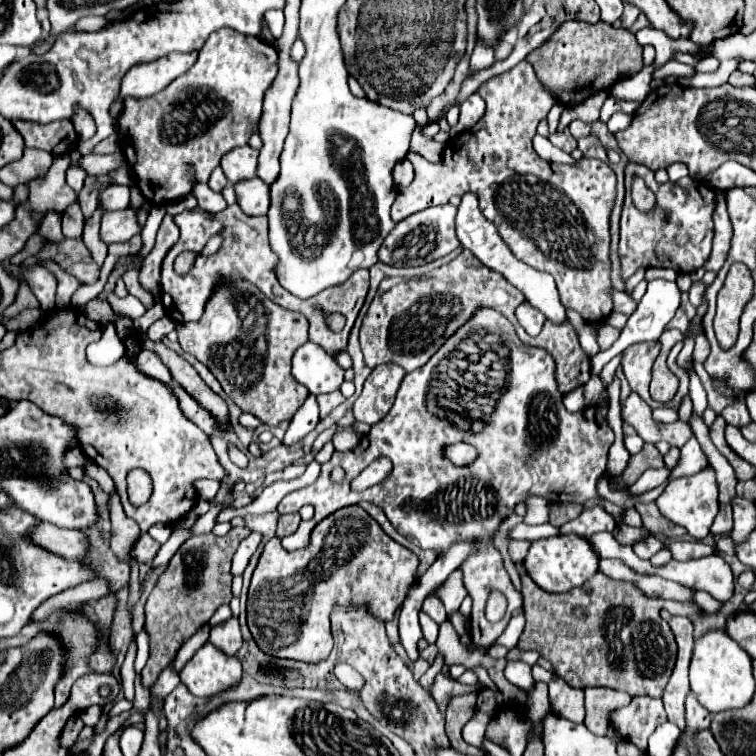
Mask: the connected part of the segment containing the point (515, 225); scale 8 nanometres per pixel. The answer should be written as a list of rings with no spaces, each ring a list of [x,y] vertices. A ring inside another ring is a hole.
[[[520,62],[514,70],[500,74],[486,84],[480,86],[478,94],[486,100],[484,118],[470,130],[464,130],[446,142],[442,152],[442,160],[438,164],[430,164],[426,158],[418,154],[408,154],[408,160],[414,164],[416,176],[412,184],[396,196],[392,206],[392,220],[400,222],[414,212],[426,210],[430,206],[440,206],[456,196],[456,190],[474,192],[480,200],[482,214],[498,226],[498,234],[510,248],[510,252],[526,262],[532,268],[546,270],[554,276],[560,300],[566,308],[574,308],[588,322],[604,322],[612,312],[610,290],[610,234],[608,234],[608,218],[614,204],[616,194],[616,176],[610,166],[602,160],[582,158],[576,164],[554,164],[542,160],[534,148],[532,138],[542,120],[546,120],[550,108],[558,102],[548,88],[536,78],[532,66],[528,62]]]

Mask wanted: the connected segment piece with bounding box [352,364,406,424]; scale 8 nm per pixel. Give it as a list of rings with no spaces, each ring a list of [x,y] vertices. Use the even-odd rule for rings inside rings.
[[[380,364],[372,370],[372,374],[364,382],[364,390],[352,406],[352,414],[356,420],[374,424],[388,414],[394,394],[404,378],[404,370],[396,364]]]

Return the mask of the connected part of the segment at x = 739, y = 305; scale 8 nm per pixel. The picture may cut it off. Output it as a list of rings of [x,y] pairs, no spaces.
[[[732,264],[722,290],[718,292],[718,310],[714,318],[716,338],[722,350],[730,350],[738,338],[738,320],[744,304],[752,296],[752,274],[744,264]]]

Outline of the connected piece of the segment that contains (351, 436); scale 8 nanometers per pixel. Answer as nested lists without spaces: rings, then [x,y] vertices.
[[[342,430],[342,432],[336,432],[336,434],[332,436],[332,442],[336,451],[345,452],[350,450],[350,448],[354,448],[354,446],[358,446],[360,436],[354,434],[354,432]]]

